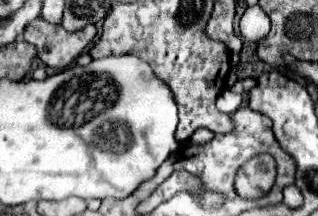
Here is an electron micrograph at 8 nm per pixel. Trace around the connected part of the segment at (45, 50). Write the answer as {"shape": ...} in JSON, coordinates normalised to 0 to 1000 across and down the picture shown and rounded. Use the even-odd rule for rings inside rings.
{"shape":[[[138,88],[101,97],[75,144],[75,190],[113,218],[119,264],[164,319],[208,319],[239,282],[239,264],[289,199],[302,171],[302,125],[270,116],[239,153],[189,134],[189,116],[151,116]]]}

